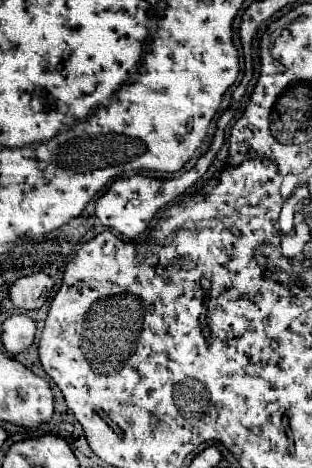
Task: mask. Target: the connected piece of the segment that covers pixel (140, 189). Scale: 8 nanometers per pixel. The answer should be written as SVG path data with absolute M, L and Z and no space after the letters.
M231 109L225 110L222 113L217 121L217 129L213 137L212 145L209 150L198 159L195 167L193 167L191 171L187 171L187 173L183 173L183 175L179 175L179 177L173 177L173 179L163 179L163 181L151 179L151 177L143 177L143 175L133 175L133 177L115 181L115 183L105 191L105 195L97 201L97 211L95 211L95 213L97 213L99 221L101 221L105 227L115 229L117 233L121 233L121 235L125 235L125 237L129 237L129 239L139 237L139 235L147 229L147 225L151 223L153 215L161 209L161 199L163 199L163 205L175 201L181 193L185 193L189 187L193 187L193 185L201 179L201 176L206 173L215 159L215 156L225 143L225 129L233 118L234 112Z

